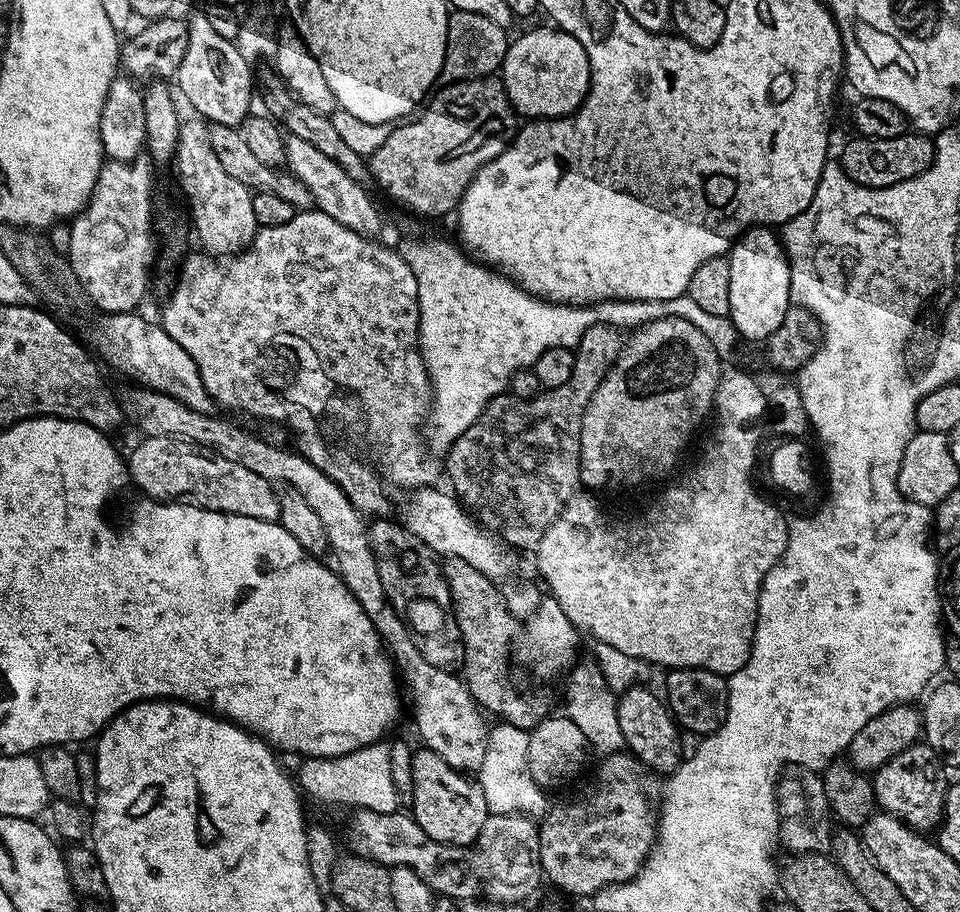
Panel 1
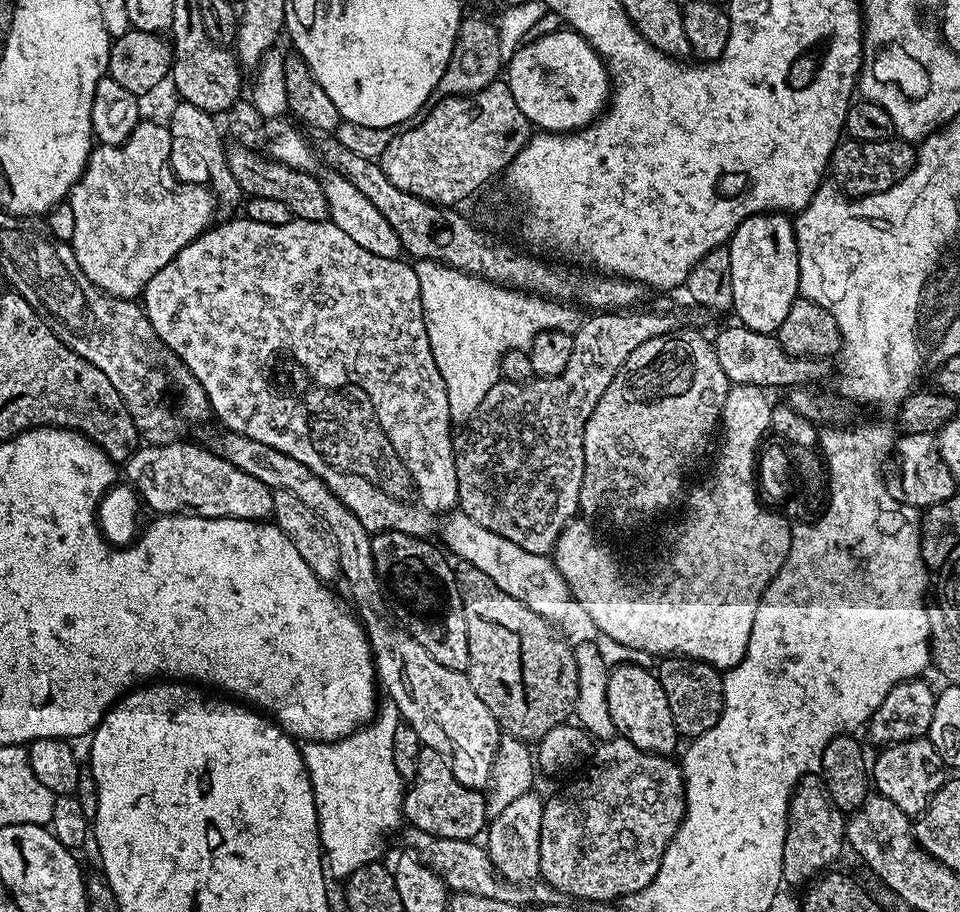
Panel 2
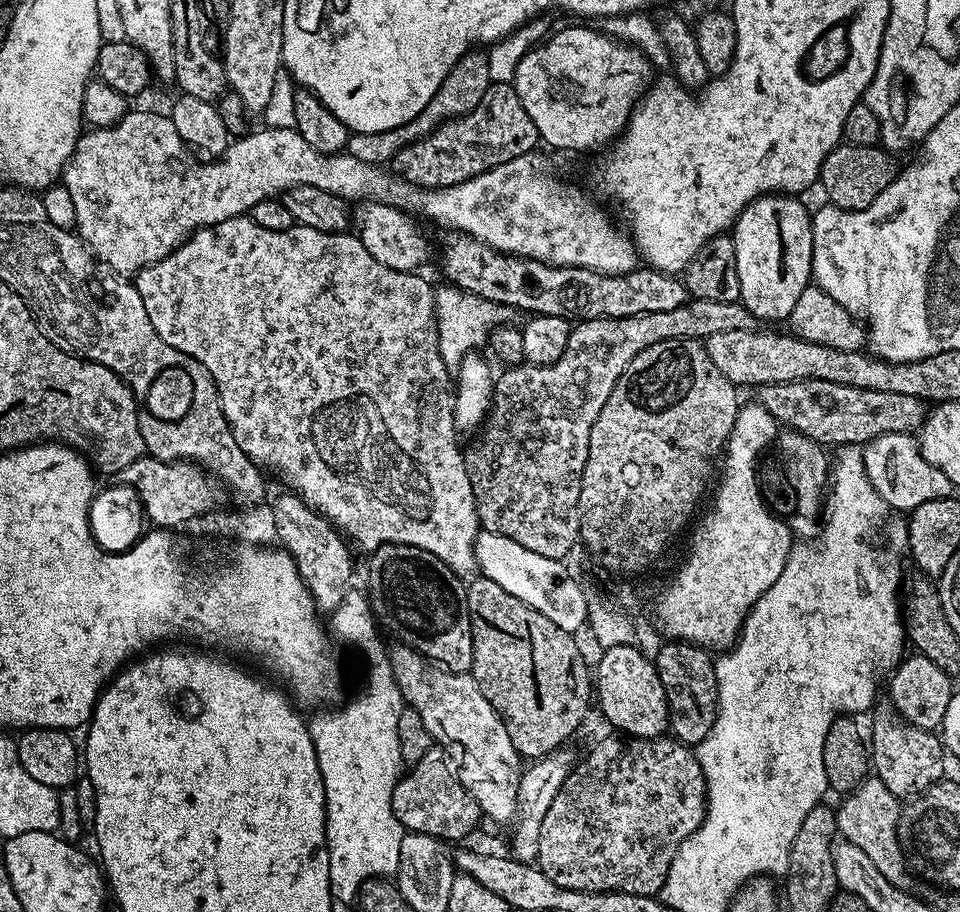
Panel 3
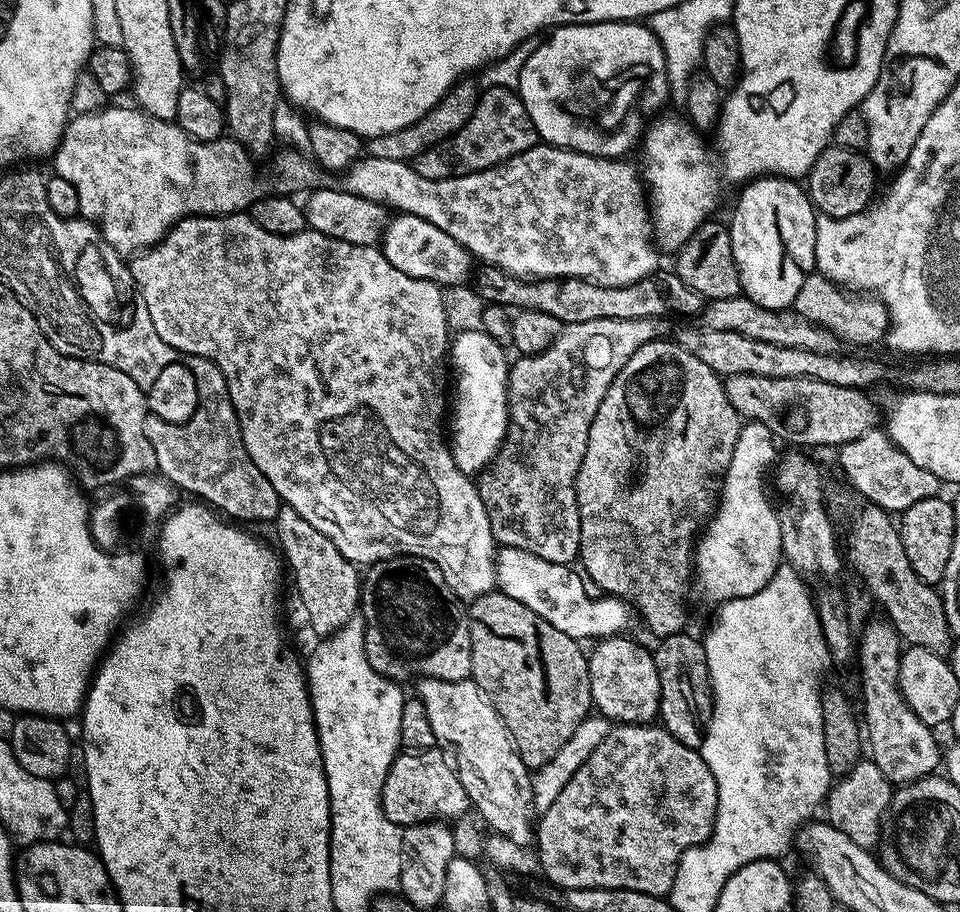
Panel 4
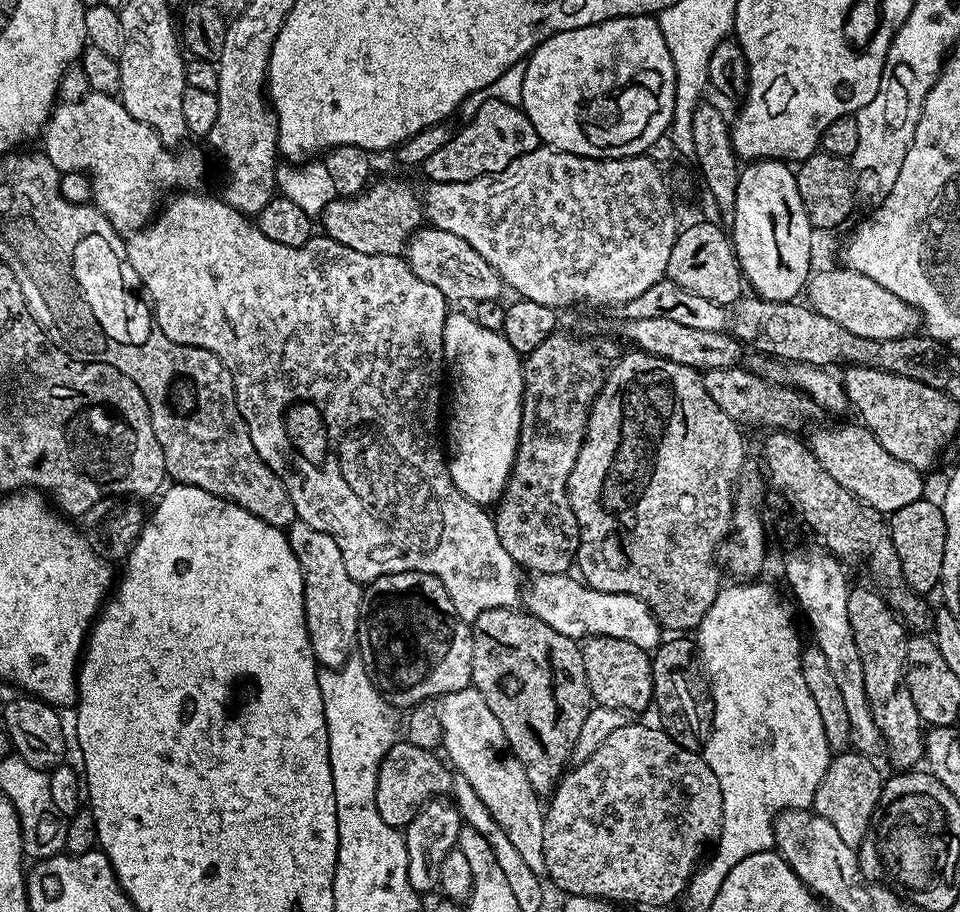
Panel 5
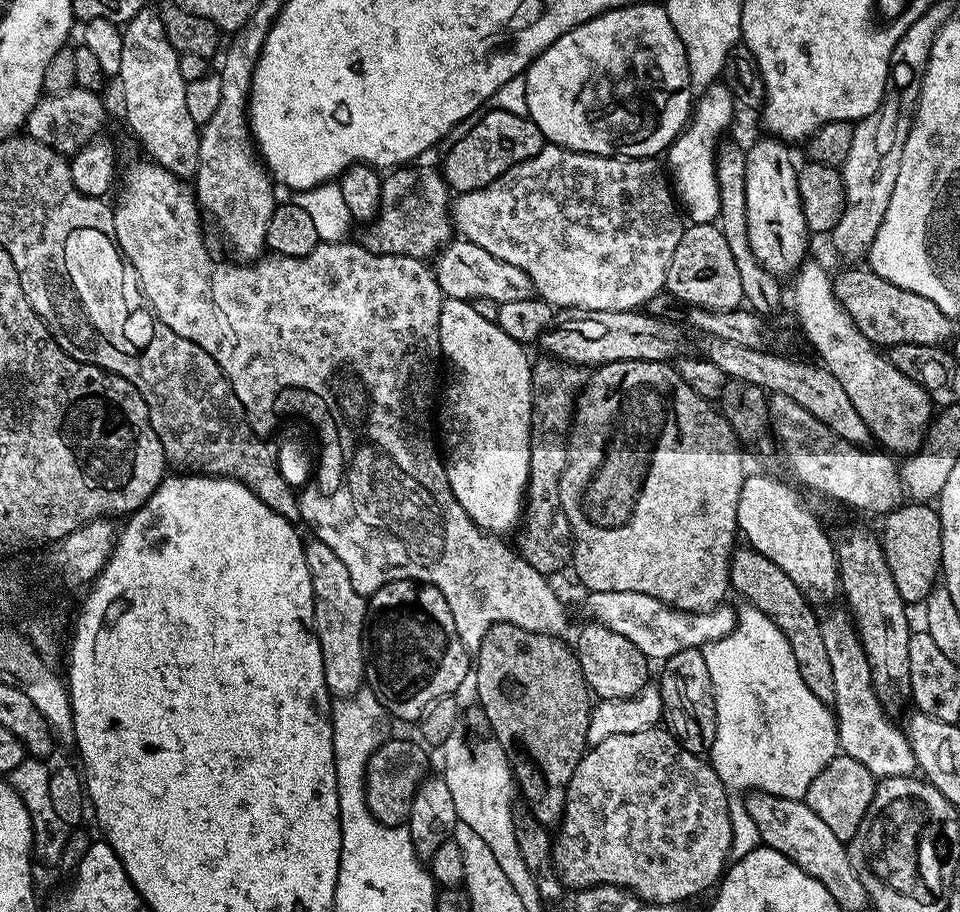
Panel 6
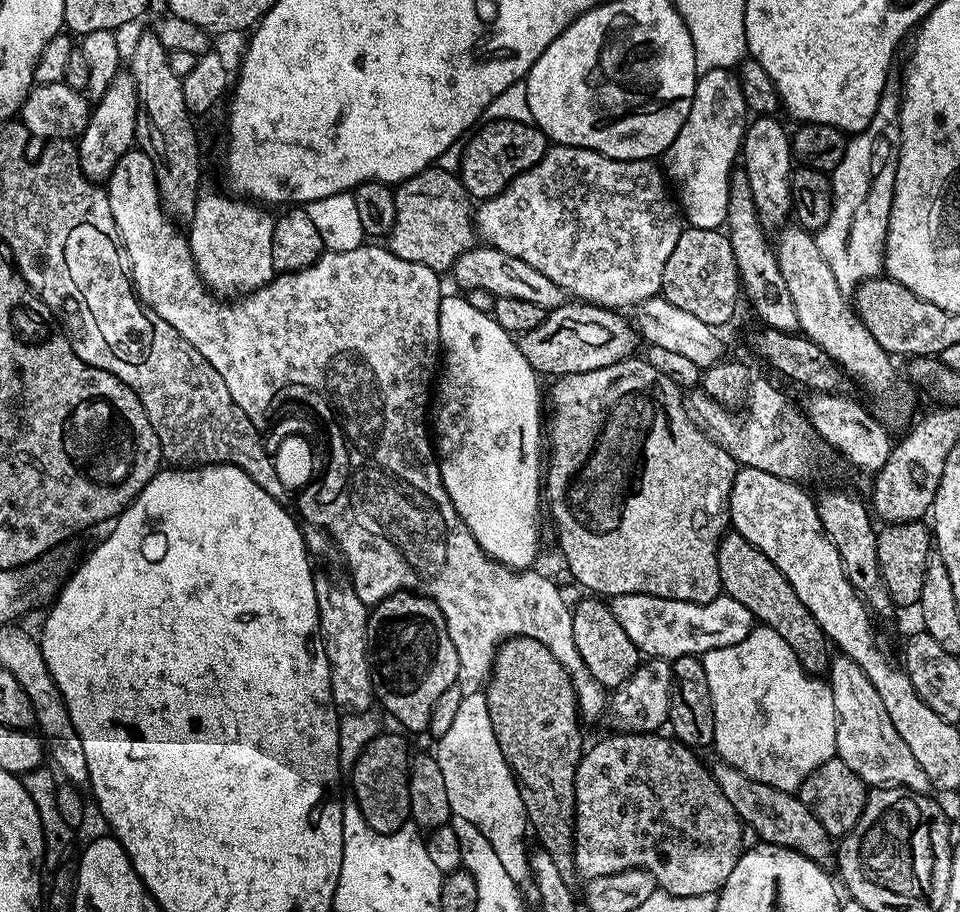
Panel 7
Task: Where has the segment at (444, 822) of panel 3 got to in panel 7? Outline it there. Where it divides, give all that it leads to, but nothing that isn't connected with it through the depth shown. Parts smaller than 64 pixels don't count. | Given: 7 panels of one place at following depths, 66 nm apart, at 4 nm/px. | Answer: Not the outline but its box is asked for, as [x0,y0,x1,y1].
[351,731,410,832]

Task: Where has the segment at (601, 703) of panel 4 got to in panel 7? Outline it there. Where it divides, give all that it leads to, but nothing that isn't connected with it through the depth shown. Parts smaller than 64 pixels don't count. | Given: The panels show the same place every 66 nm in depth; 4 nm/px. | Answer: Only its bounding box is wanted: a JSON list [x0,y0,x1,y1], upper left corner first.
[572,598,642,690]

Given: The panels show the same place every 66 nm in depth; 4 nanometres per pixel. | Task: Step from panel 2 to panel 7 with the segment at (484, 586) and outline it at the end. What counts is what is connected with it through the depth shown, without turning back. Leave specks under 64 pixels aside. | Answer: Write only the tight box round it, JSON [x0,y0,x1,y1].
[486,636,585,885]

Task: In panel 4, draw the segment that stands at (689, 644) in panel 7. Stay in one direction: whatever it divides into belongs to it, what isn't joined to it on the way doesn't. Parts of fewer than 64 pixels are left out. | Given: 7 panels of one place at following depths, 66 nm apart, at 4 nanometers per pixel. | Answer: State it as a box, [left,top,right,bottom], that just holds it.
[496,547,634,642]

